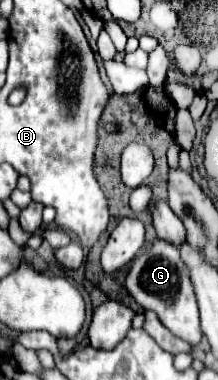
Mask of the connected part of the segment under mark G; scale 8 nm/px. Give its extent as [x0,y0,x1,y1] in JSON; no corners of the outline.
[125,238,201,344]

